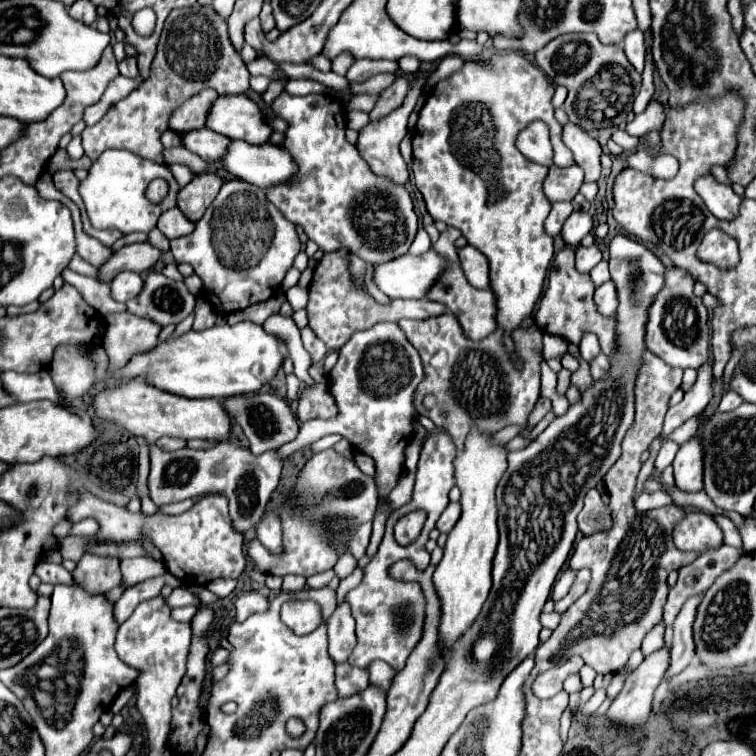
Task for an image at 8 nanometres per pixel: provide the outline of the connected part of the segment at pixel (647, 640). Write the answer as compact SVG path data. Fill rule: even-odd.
M664 621L644 637L642 651L644 651L644 655L648 655L648 653L654 653L656 649L660 649L662 645L664 645Z

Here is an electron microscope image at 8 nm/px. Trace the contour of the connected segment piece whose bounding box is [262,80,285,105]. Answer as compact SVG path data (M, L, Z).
M283 80L273 81L267 90L262 94L262 99L267 105L270 105L274 99L284 91L285 82Z

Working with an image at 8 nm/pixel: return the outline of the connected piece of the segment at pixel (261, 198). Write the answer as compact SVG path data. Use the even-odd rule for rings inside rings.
M230 179L224 181L218 197L196 223L194 233L172 239L170 251L176 263L190 263L194 267L194 273L204 281L206 299L218 311L232 313L272 297L272 293L280 287L286 271L292 267L294 257L300 253L300 239L296 235L296 227L284 219L284 215L280 215L280 211L266 199L264 189L254 187L242 179Z

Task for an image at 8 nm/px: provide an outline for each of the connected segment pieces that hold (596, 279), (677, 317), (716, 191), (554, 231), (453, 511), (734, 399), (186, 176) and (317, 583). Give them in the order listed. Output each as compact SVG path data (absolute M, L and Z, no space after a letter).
M602 259L592 271L590 271L590 279L592 279L592 283L598 287L598 285L602 285L602 283L606 283L608 279L610 279L610 275L608 275L608 261L606 259Z
M674 267L666 271L666 285L664 289L656 295L652 307L650 307L650 317L646 323L646 347L664 359L670 367L680 367L680 369L698 369L706 359L708 359L708 311L702 305L702 299L692 293L694 279Z
M708 175L708 177L700 177L694 187L698 195L702 195L708 211L716 219L724 219L724 221L736 219L742 197L736 195L730 185L722 185L712 175Z
M552 203L552 211L544 223L546 233L550 237L556 237L564 225L564 221L570 217L572 213L572 203Z
M450 503L450 505L444 509L444 513L440 515L436 527L438 527L442 533L450 533L452 527L456 525L456 521L460 519L460 511L462 511L462 509L460 509L460 503Z
M728 391L724 397L722 397L722 401L720 401L720 405L718 405L718 411L734 411L736 407L740 407L744 401L740 399L740 395L736 393L736 391Z
M172 163L172 165L168 165L170 167L170 171L172 171L172 175L174 175L174 179L178 181L178 185L180 187L184 187L194 175L192 175L192 171L188 171L184 165L180 165L180 163Z
M330 569L330 571L324 571L324 573L316 573L316 575L312 575L312 577L308 577L308 585L312 587L312 589L320 589L320 587L326 587L326 583L334 577L336 573Z

